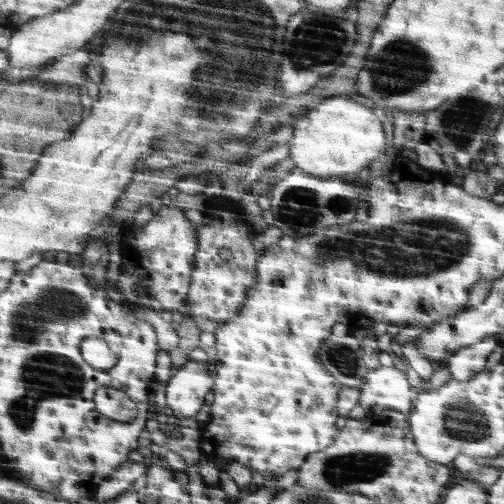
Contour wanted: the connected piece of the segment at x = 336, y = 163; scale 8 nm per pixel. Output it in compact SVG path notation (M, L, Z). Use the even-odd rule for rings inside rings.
M335 96L312 108L294 124L289 146L289 157L294 160L296 169L321 178L342 178L342 174L366 170L372 160L382 156L386 138L376 114L354 100Z

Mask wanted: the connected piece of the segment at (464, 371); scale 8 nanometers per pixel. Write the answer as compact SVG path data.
M487 336L470 347L464 347L446 360L450 368L451 378L462 382L470 382L474 373L480 372L488 360L488 356L498 346L494 336Z

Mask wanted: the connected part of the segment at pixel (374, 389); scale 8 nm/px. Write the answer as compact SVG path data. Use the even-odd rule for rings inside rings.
M380 366L365 374L360 405L367 413L370 410L392 409L408 418L412 399L416 396L410 390L408 375L393 366Z

